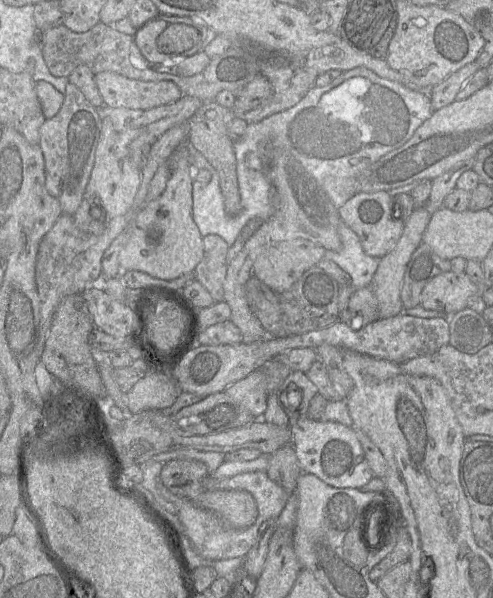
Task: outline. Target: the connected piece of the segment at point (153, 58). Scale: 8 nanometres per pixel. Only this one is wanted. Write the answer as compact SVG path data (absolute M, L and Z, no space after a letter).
M163 17L161 19L152 19L137 29L134 35L134 43L147 61L163 63L178 57L187 56L189 50L180 54L166 54L158 49L157 39L170 23L173 22L169 22L167 17Z

